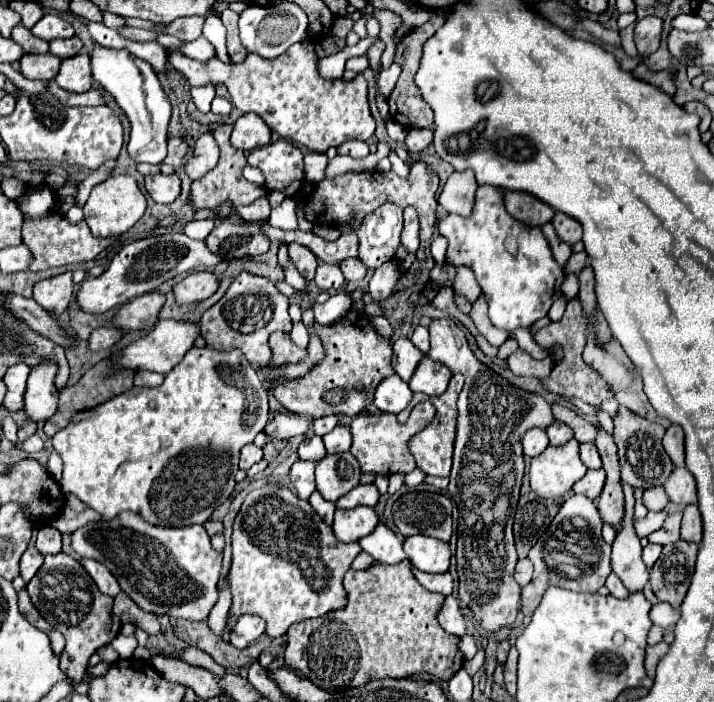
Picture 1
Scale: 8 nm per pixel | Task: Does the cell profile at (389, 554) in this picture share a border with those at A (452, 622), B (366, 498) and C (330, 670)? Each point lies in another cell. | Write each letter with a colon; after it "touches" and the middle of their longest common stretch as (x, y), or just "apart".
A: apart
B: apart
C: touches (389, 564)

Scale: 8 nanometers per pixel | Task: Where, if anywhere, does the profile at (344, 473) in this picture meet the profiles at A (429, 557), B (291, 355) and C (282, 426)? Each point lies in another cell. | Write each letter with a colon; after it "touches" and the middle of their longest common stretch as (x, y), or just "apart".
A: apart
B: apart
C: apart

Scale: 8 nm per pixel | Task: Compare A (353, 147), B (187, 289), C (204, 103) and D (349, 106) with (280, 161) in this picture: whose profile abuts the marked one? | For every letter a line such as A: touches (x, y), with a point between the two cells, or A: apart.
A: apart
B: apart
C: apart
D: touches (293, 142)

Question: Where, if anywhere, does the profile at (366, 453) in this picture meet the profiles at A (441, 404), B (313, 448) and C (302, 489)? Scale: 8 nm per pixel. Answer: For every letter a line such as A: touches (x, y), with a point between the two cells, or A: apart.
A: touches (421, 429)
B: apart
C: apart

